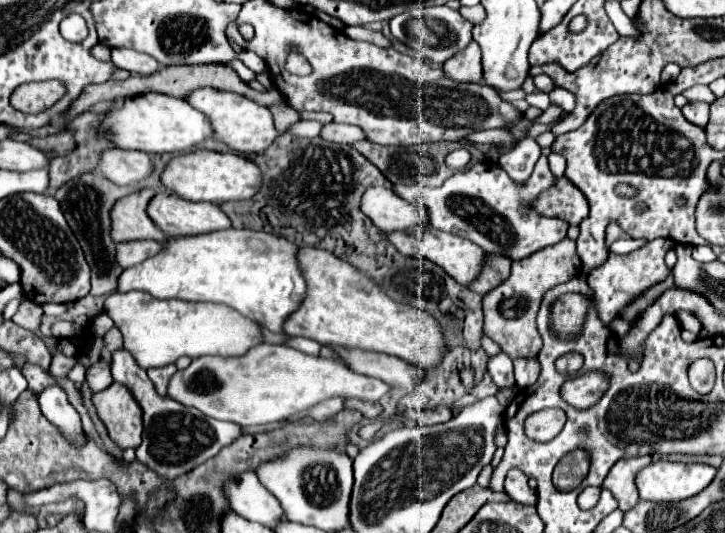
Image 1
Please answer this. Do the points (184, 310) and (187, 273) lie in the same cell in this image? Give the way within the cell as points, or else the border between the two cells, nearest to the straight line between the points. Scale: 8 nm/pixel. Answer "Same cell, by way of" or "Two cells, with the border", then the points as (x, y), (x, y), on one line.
Two cells, with the border (131, 291), (145, 291), (150, 293), (152, 297), (160, 299), (176, 298), (184, 301), (221, 303), (239, 312)

